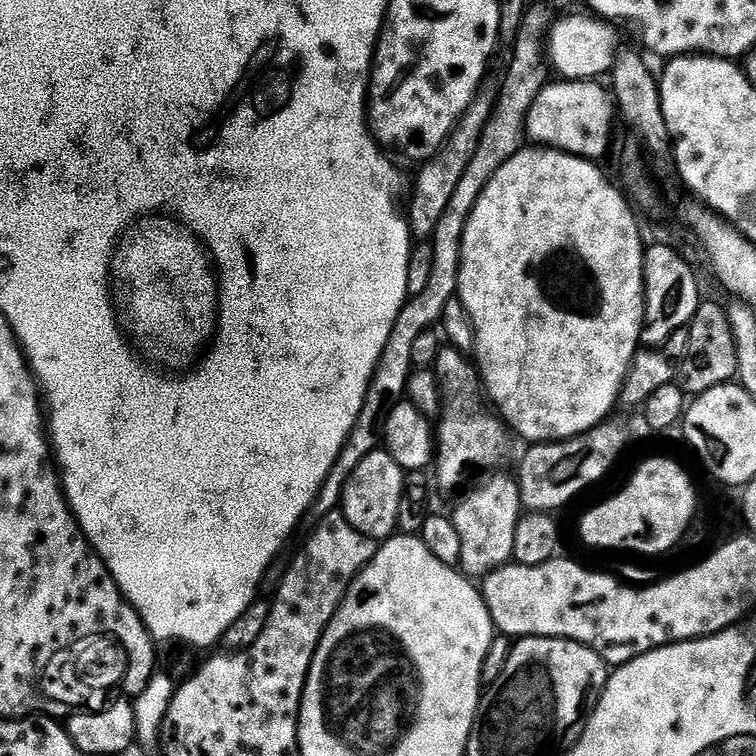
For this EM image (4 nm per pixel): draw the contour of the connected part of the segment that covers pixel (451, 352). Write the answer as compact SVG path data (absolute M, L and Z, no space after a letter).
M451 346L441 347L434 371L443 396L438 427L434 432L436 480L444 488L456 488L475 468L499 469L496 467L508 456L510 432L491 411L483 412L479 402L472 397L481 395L482 381L475 363L465 353Z

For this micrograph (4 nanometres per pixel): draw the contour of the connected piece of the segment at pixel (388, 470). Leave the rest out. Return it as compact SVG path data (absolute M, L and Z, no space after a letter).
M377 450L366 454L366 458L358 462L354 474L350 474L340 499L340 508L350 526L377 542L387 540L397 531L398 505L402 502L405 483L404 469L398 466L398 462L394 462L394 458L390 458L388 452Z

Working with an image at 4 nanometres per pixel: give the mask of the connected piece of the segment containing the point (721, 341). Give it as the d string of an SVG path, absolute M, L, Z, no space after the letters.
M704 298L689 322L687 331L686 350L677 367L675 383L680 385L685 397L695 398L714 386L729 383L736 376L738 354L734 334L737 329L722 305Z

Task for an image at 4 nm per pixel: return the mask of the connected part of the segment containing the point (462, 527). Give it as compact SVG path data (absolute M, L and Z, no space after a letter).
M492 474L489 480L472 488L460 500L456 513L450 518L461 539L459 567L469 578L483 578L496 568L502 568L512 560L514 554L514 530L522 515L520 486L508 476Z

